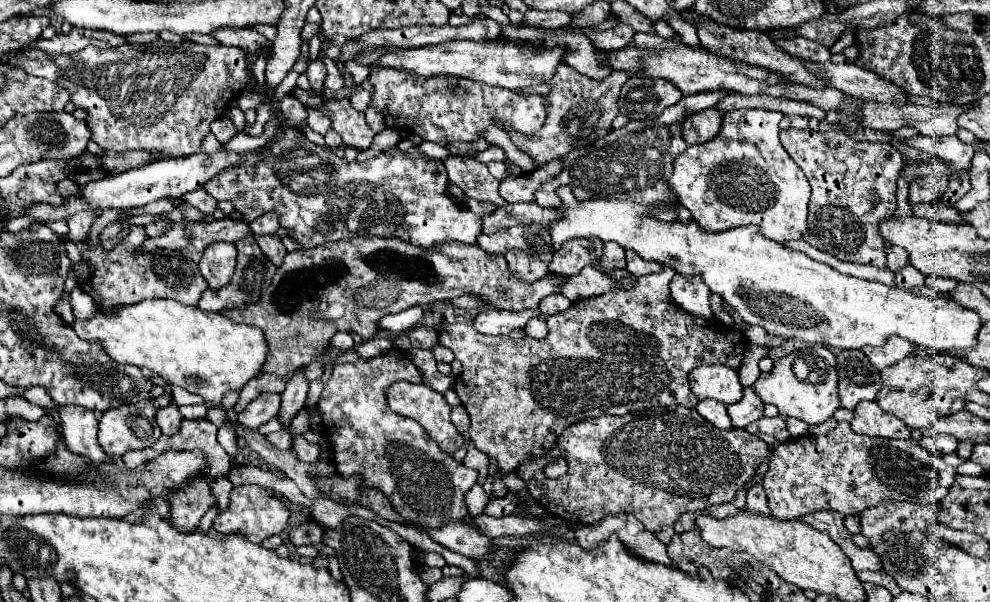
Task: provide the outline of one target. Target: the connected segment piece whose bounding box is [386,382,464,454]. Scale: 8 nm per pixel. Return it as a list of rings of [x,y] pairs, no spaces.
[[[396,382],[388,394],[388,406],[390,410],[402,414],[402,416],[408,416],[412,420],[416,420],[426,432],[428,436],[448,454],[454,454],[462,444],[464,444],[464,434],[458,432],[458,428],[452,424],[450,420],[450,412],[452,412],[452,406],[446,402],[444,394],[432,390],[430,386],[426,384],[410,384],[410,382]]]

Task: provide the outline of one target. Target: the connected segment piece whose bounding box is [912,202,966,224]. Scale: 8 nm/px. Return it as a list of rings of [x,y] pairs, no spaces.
[[[934,202],[934,204],[918,204],[912,206],[916,216],[926,216],[932,220],[944,220],[944,222],[954,222],[954,224],[966,224],[964,216],[950,206],[944,206],[942,202]]]

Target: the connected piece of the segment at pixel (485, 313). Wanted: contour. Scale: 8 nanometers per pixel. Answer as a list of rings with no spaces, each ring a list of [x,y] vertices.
[[[482,308],[478,316],[472,320],[472,326],[480,334],[510,334],[516,326],[524,326],[530,318],[538,318],[540,308],[526,308],[520,312],[510,310],[496,310],[496,308]]]

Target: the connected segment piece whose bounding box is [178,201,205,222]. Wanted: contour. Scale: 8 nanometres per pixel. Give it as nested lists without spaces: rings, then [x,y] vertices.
[[[182,201],[182,203],[178,206],[178,209],[182,212],[185,219],[188,221],[200,222],[205,217],[205,215],[202,214],[202,212],[200,212],[193,206],[186,204],[186,202],[184,201]]]

